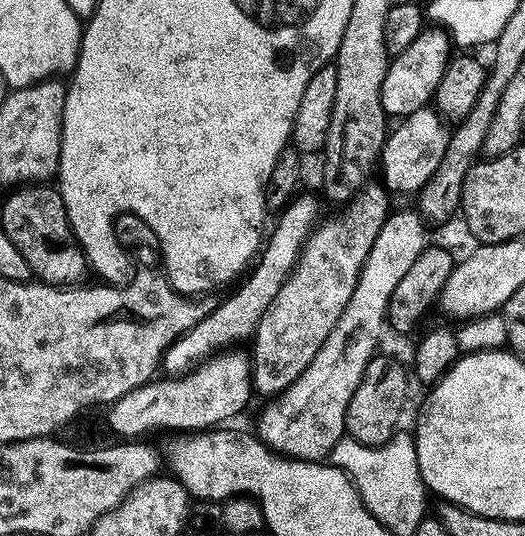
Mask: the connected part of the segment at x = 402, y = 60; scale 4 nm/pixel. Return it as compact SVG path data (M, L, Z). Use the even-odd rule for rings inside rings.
M427 28L410 49L392 59L383 82L383 106L387 116L402 120L434 101L453 56L451 48L452 37L444 29Z

